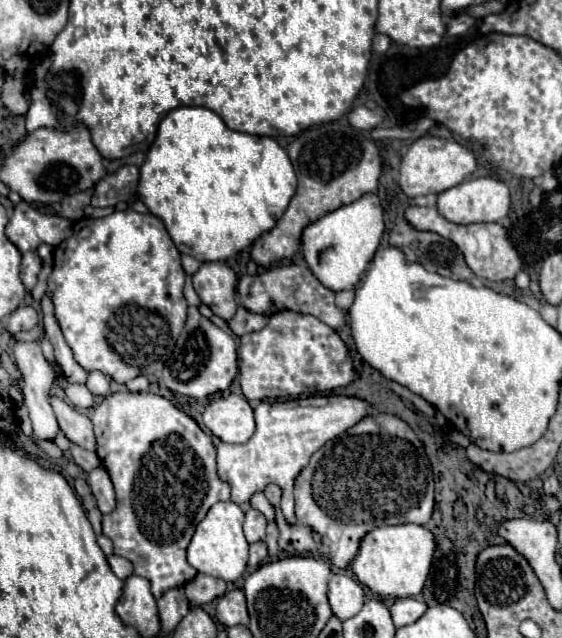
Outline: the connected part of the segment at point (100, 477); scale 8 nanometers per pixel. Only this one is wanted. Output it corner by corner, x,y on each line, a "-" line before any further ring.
103,468
91,470
91,472
87,474
87,482
89,482
91,490
93,490
93,496
97,498
99,510
101,510
103,514
113,512
113,510
115,510
115,504
117,504
117,500
115,500
113,482
111,482
111,478
109,478
107,470
103,470

